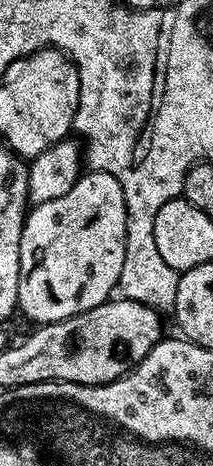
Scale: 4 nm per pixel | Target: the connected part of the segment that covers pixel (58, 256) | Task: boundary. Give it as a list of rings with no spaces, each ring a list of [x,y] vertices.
[[[88,171],[59,198],[34,205],[22,228],[18,311],[33,324],[41,325],[103,304],[118,287],[126,233],[124,191],[111,174]]]

